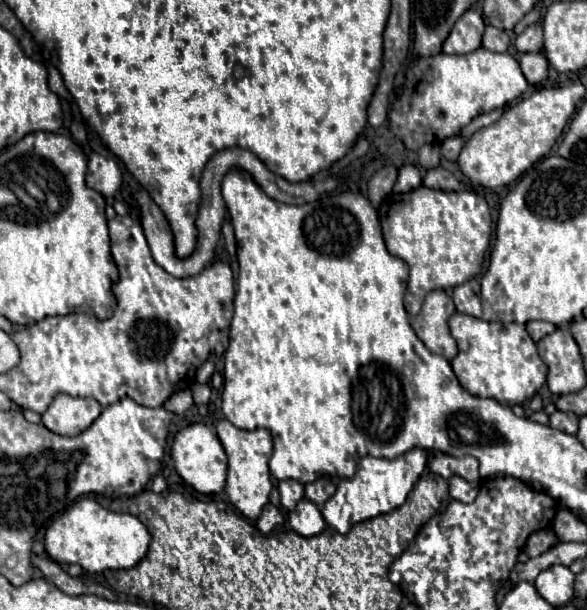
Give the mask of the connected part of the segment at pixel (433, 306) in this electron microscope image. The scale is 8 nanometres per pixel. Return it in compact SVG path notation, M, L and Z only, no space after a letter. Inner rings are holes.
M430 291L422 303L420 313L412 321L418 339L432 353L442 355L448 361L452 361L458 353L456 341L448 329L448 319L454 311L454 301L450 295L446 295L446 291Z

